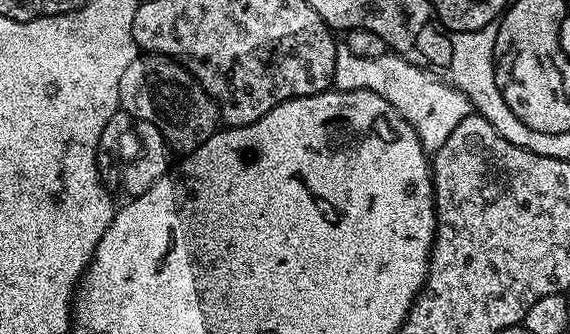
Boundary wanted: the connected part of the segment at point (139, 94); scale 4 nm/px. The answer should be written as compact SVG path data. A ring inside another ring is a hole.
M161 54L139 56L127 64L123 80L119 80L120 109L137 122L155 124L163 132L170 151L184 156L203 144L219 129L219 115L213 97L172 58Z

